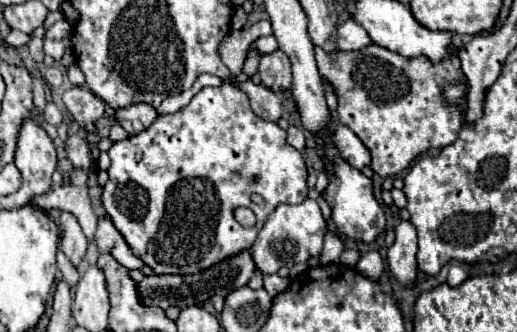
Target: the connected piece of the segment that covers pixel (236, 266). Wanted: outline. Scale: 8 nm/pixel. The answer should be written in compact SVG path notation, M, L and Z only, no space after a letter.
M251 249L239 251L237 255L231 255L227 259L223 259L221 263L215 263L213 267L197 273L197 275L151 275L151 277L143 277L137 285L139 285L139 297L143 301L143 305L155 305L161 307L163 311L167 311L171 305L185 309L185 307L203 307L207 299L211 299L213 295L221 295L227 297L231 291L243 287L249 283L249 279L255 275L257 267L255 261L251 257Z

